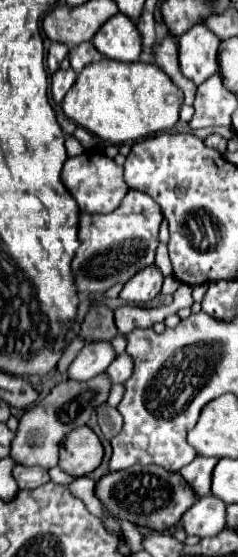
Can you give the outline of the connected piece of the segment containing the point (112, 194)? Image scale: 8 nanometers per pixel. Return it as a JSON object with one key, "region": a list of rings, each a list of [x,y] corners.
{"region":[[[84,153],[78,157],[66,159],[62,167],[62,183],[68,187],[68,191],[78,201],[78,207],[82,213],[110,213],[120,205],[124,199],[124,193],[128,193],[128,185],[122,177],[122,167],[114,163],[114,159],[102,155],[102,153]]]}

